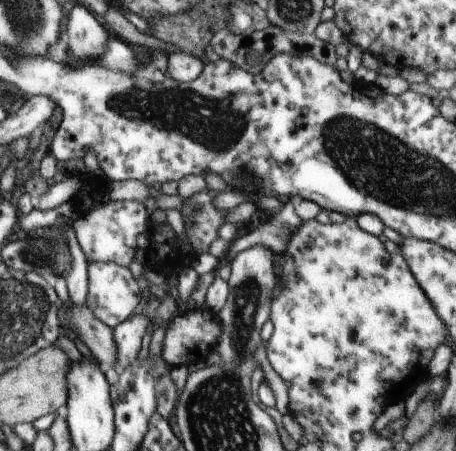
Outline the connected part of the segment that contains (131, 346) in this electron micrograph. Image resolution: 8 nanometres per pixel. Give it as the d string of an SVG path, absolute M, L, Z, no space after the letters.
M144 313L131 315L112 328L114 343L117 347L117 370L124 369L135 362L148 321Z

